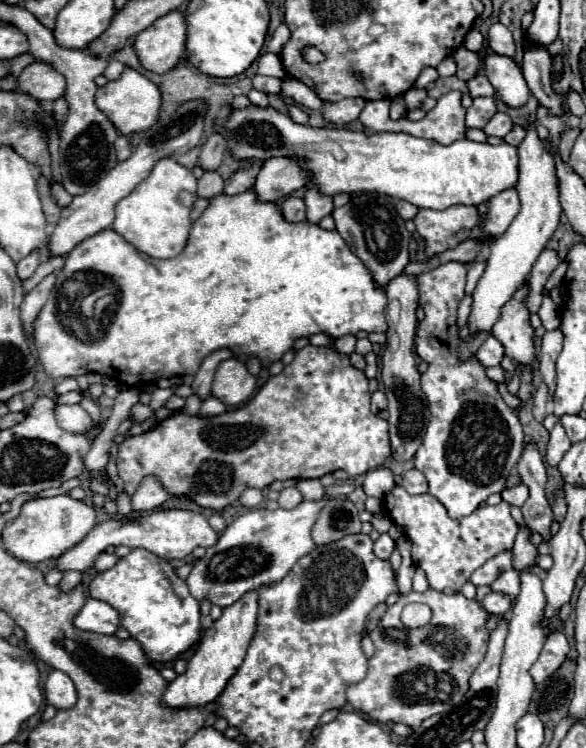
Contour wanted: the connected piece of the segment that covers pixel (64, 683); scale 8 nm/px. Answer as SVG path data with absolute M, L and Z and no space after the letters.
M51 670L45 682L45 700L49 706L55 706L57 710L73 708L77 704L77 692L73 680L61 670Z

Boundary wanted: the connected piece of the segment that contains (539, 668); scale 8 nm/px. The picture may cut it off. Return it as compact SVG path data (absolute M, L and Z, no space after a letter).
M551 632L543 644L543 650L537 662L531 666L531 676L535 684L541 684L547 676L551 676L565 660L569 652L569 644L563 632Z

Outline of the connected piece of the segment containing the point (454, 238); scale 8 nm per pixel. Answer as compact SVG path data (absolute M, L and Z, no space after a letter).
M457 204L447 210L419 210L413 218L419 236L425 242L425 256L433 258L459 242L471 238L473 228L479 222L477 208Z

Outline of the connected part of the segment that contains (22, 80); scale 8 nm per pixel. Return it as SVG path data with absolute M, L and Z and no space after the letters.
M29 64L19 74L19 90L35 100L57 100L65 92L65 78L49 64Z

